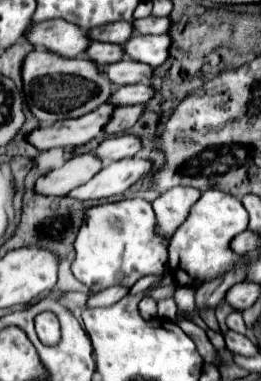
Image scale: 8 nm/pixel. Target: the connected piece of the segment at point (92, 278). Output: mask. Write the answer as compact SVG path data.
M122 199L86 209L74 249L76 259L72 263L72 273L88 285L92 293L112 285L132 287L140 277L164 275L168 269L166 245L154 235L154 211L144 199Z

